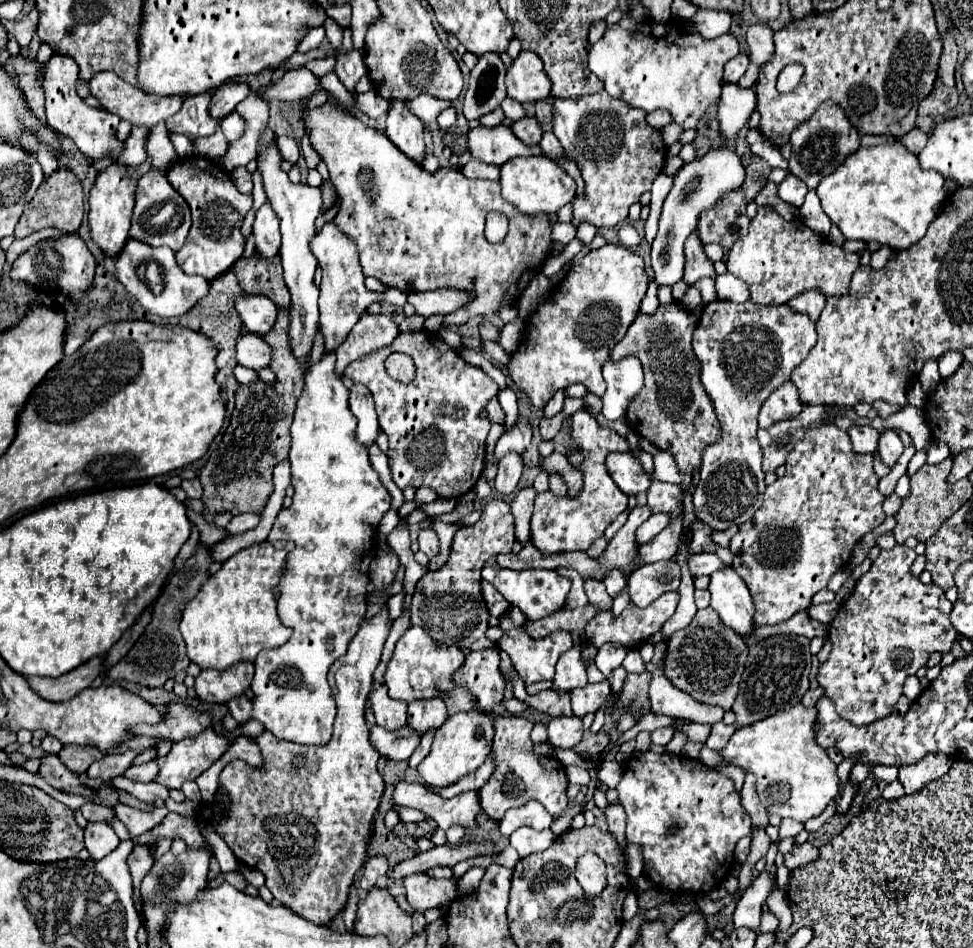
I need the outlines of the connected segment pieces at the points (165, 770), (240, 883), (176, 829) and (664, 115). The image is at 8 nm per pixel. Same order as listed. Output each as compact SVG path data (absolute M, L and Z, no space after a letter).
M212 728L204 730L196 738L184 738L176 742L168 756L158 758L160 772L154 782L166 788L180 788L186 780L196 780L204 770L208 770L226 750L228 740L218 736Z
M222 872L218 878L212 880L212 886L218 886L220 882L228 882L228 884L232 884L232 886L238 888L238 890L246 888L246 882L244 882L244 878L242 878L238 872Z
M170 812L160 826L156 826L154 830L146 832L140 836L136 836L132 840L134 844L146 844L146 842L152 842L152 840L160 840L160 838L180 838L184 840L188 846L208 846L206 840L202 838L202 834L198 832L198 826L194 822L194 818L186 818L186 816L180 816L176 812Z
M654 110L654 112L650 112L650 114L646 116L646 120L648 120L650 126L668 126L668 124L674 122L674 120L672 120L672 114L670 114L670 112L664 112L664 110Z

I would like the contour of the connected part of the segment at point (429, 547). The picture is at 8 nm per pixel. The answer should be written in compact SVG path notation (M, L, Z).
M432 526L424 528L420 534L418 534L418 544L420 544L420 550L428 556L428 558L434 558L438 554L438 536L434 532Z

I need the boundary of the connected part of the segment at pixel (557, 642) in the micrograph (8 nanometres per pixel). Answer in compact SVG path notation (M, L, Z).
M512 606L508 614L500 616L500 628L502 628L506 634L504 634L496 644L510 656L514 670L518 672L518 676L524 680L526 686L528 686L528 684L534 684L534 682L540 682L540 680L552 680L554 666L556 666L560 654L572 648L572 636L570 636L570 632L560 630L560 632L552 632L550 636L546 636L546 638L542 638L542 640L534 640L534 638L530 638L530 636L524 632L524 628L522 628L524 622L526 622L524 614L520 614L520 610L516 610L516 608Z

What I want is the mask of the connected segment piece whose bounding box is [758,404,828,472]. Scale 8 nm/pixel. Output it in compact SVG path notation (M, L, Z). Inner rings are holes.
M822 404L804 406L804 412L800 412L798 416L776 422L768 430L758 430L758 440L760 440L762 452L764 452L764 466L762 466L764 472L774 472L778 466L782 466L786 462L786 456L792 450L792 446L800 438L804 438L810 424L814 420L818 420L820 416L824 416L826 412L828 412L828 408L824 408Z

